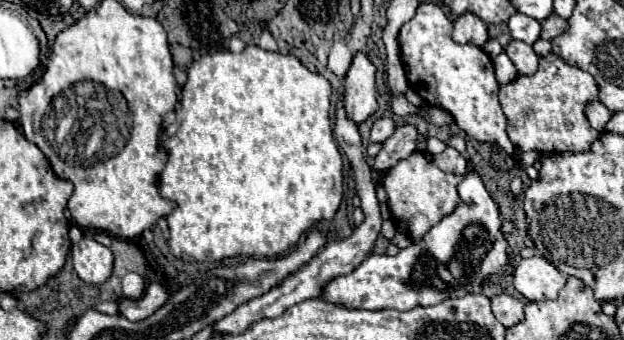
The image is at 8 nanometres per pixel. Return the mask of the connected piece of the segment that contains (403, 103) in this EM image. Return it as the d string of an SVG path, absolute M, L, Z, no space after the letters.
M395 94L393 96L393 112L399 114L399 116L407 116L407 114L415 114L417 108L405 98L405 94Z

